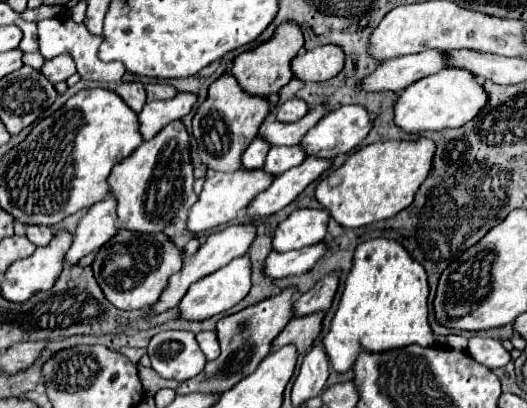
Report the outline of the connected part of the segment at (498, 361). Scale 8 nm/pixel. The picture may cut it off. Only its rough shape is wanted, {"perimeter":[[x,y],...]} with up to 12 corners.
{"perimeter":[[472,337],[468,355],[498,369],[510,363],[500,341]]}

